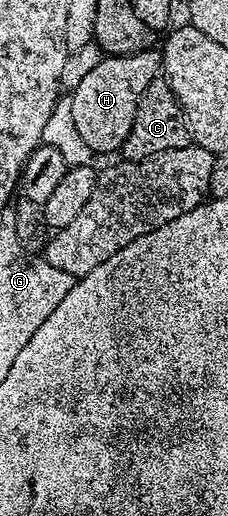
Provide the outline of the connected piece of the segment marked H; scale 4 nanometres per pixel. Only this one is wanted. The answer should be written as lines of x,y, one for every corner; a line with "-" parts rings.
152,47
141,49
138,53
108,55
98,67
83,76
76,89
71,90
74,127
78,127
82,143
86,143
93,154
123,150
126,135
130,135
130,123
134,123
134,111
138,111
138,99
142,99
142,91
157,80
161,69
161,54

